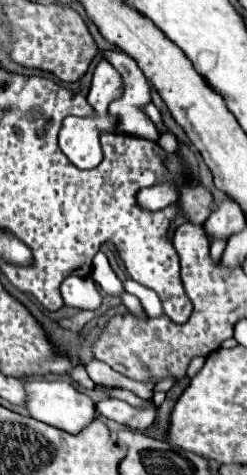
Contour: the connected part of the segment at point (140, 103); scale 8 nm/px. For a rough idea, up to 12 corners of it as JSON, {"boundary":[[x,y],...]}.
{"boundary":[[127,53],[103,57],[125,81],[123,97],[109,105],[115,133],[157,141],[159,131],[143,111],[151,87]]}

